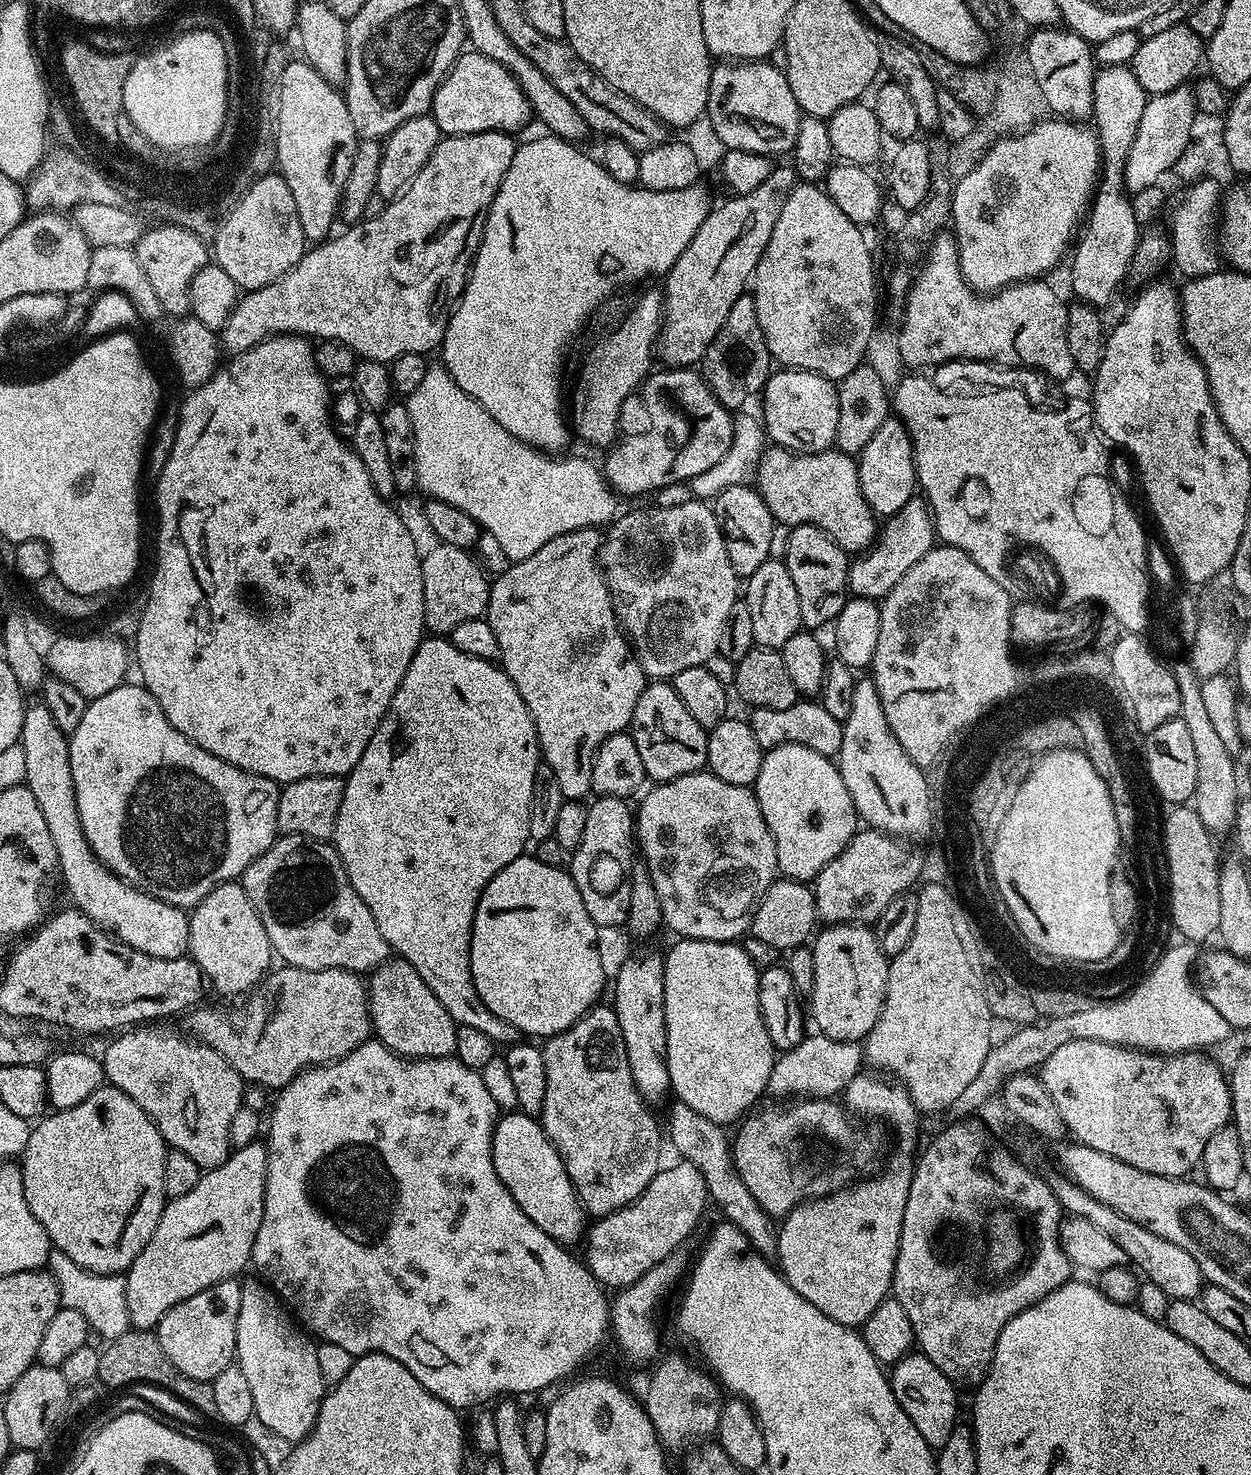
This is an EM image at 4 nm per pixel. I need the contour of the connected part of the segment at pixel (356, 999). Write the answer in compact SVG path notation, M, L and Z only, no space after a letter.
M287 966L278 968L269 971L266 977L267 983L272 983L272 992L264 988L265 986L260 986L247 993L243 1001L245 1004L240 1008L240 1021L237 1024L232 1021L230 1013L223 1012L220 1008L197 1006L190 1012L191 1035L216 1048L218 1054L222 1054L222 1058L226 1058L226 1062L234 1066L241 1080L264 1090L285 1088L305 1068L333 1064L335 1060L340 1060L346 1054L350 1054L350 1050L363 1044L374 1032L372 1016L368 1013L368 989L365 981L357 973L347 972L341 968L330 970L302 970Z

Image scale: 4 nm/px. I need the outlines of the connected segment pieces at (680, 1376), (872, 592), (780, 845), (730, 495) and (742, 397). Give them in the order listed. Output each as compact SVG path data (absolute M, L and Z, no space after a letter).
M668 1356L652 1372L652 1381L648 1384L648 1393L642 1396L642 1403L665 1449L680 1448L691 1440L715 1433L722 1388L703 1367L700 1368L695 1368L684 1356Z
M912 495L902 506L902 510L898 510L883 521L871 547L859 558L851 561L847 582L851 595L869 598L887 596L888 591L900 581L902 574L906 574L906 570L910 570L910 566L914 566L914 562L918 562L922 554L926 554L934 547L936 539L936 530L927 500L923 495Z
M780 744L767 749L760 770L754 791L776 843L776 859L788 867L789 877L811 881L821 868L844 851L858 831L850 790L846 790L839 767L829 757L801 744Z
M748 482L723 488L714 498L714 511L720 521L720 530L724 533L728 560L737 577L752 576L754 570L758 570L758 566L762 566L762 562L766 562L772 556L772 513L764 507L759 491Z
M745 294L738 298L738 302L734 302L722 330L718 330L714 342L710 342L700 361L698 371L719 404L729 410L740 410L736 408L742 407L755 392L756 395L763 393L768 377L774 371L774 361L768 353L752 295Z

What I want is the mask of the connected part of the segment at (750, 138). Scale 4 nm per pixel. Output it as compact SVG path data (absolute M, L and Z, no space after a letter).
M720 62L710 74L706 115L727 149L776 158L791 153L802 113L787 75L770 62Z

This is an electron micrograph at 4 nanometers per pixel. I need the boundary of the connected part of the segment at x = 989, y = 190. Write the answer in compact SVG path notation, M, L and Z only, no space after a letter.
M1045 118L1032 125L1032 127L1024 129L1023 132L1009 134L989 144L988 151L976 161L976 165L970 171L963 173L955 181L952 190L950 224L951 227L956 227L954 235L956 237L956 249L958 250L958 258L960 259L962 278L971 286L972 290L981 294L995 294L1001 288L1006 288L1010 284L1021 284L1023 280L1035 280L1043 277L1045 274L1048 274L1044 272L1050 271L1063 256L1065 259L1066 253L1069 251L1074 237L1077 235L1077 233L1075 234L1076 223L1082 220L1085 213L1089 211L1090 201L1095 193L1098 177L1101 175L1101 172L1102 157L1100 155L1099 135L1084 122L1063 118Z

